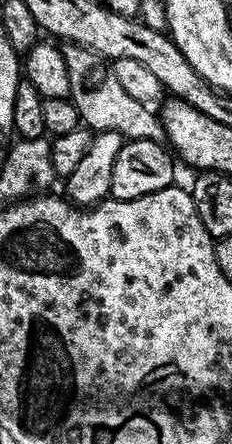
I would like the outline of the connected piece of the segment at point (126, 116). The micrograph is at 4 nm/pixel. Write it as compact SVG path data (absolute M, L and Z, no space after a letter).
M64 43L60 47L62 57L66 61L66 73L70 76L70 93L68 99L76 107L79 122L93 133L113 131L130 139L154 139L157 141L165 138L164 125L161 116L147 103L134 101L126 89L114 77L112 63L103 59L85 47L76 43Z

